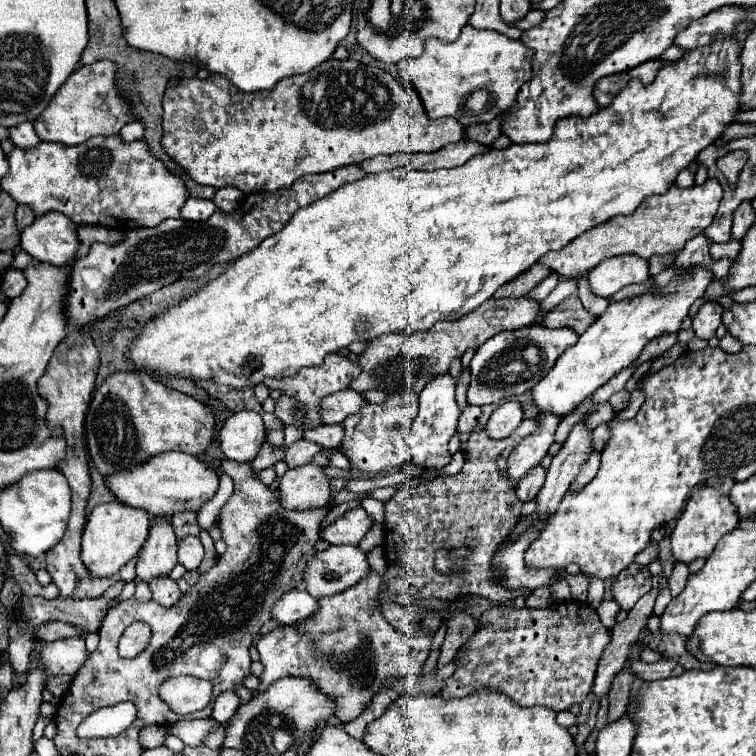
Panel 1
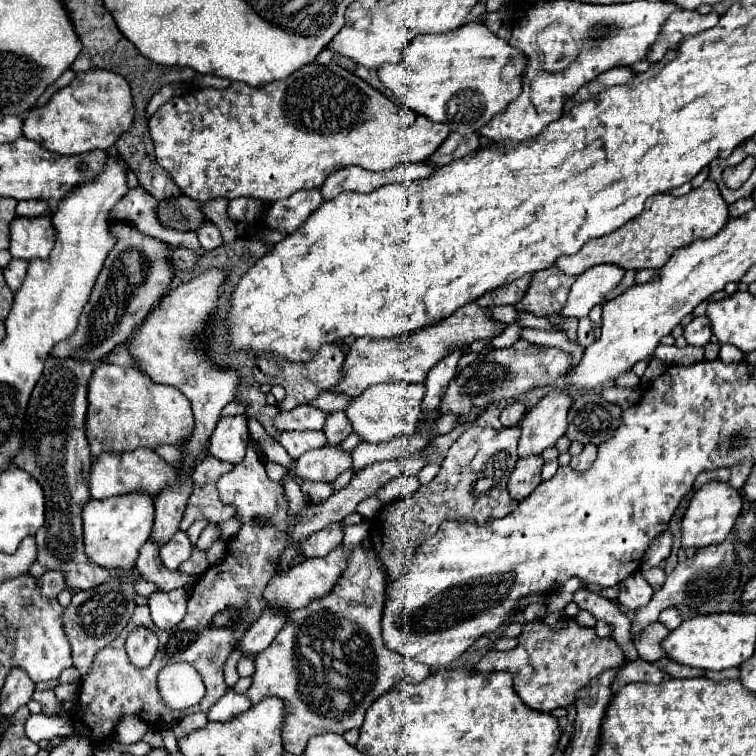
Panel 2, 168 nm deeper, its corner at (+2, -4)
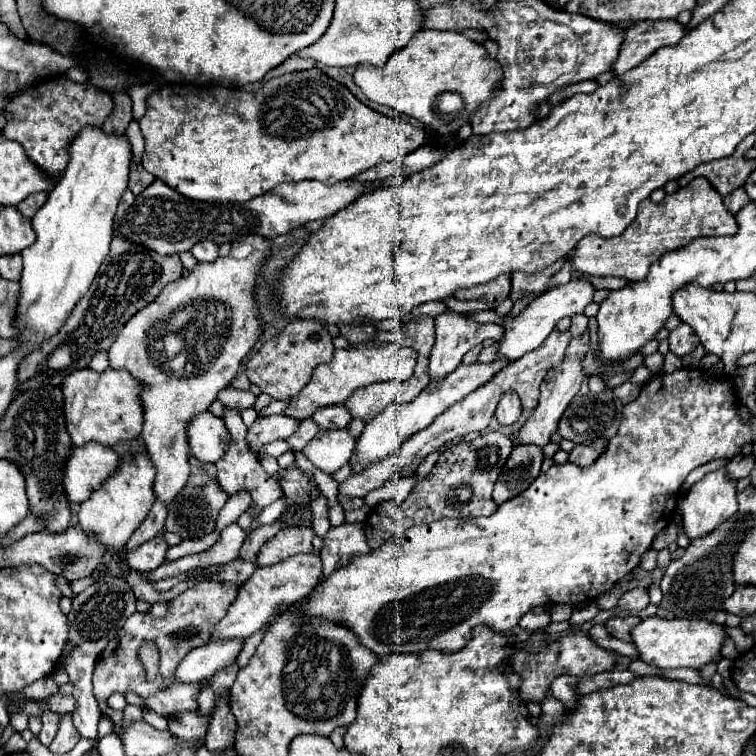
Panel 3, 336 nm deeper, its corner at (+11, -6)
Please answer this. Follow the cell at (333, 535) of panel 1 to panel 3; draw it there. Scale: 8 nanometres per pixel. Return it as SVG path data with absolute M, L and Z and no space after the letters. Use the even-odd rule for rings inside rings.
M288 527L282 529L268 545L258 553L256 565L274 565L280 563L292 555L298 553L312 553L312 539L314 539L314 529L312 527Z

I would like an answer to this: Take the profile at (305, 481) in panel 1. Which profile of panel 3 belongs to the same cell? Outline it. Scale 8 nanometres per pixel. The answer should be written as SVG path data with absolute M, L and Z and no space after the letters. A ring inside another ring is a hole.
M334 429L334 431L320 431L304 449L302 453L322 469L324 473L332 475L342 465L350 461L350 455L354 451L356 439L348 433L348 429Z

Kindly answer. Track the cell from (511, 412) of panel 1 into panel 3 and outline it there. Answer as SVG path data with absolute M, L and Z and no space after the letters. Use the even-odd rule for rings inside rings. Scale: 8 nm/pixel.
M508 391L504 393L504 397L500 399L498 407L496 407L496 419L500 425L514 425L518 421L522 413L522 405L520 399L516 399L516 393Z

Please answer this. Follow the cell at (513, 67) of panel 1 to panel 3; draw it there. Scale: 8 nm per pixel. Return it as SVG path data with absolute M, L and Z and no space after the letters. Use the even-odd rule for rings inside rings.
M422 29L420 33L416 33L416 39L412 39L406 47L396 51L386 61L386 65L374 67L364 63L354 73L356 85L364 91L364 95L370 101L394 107L396 111L418 119L430 131L442 135L460 131L460 127L470 121L470 117L476 113L482 101L494 97L494 93L500 93L502 91L500 77L502 77L500 63L488 55L482 43L476 43L458 31L430 31L430 29ZM446 91L462 95L464 99L462 111L454 115L442 115L436 111L434 107L436 97Z

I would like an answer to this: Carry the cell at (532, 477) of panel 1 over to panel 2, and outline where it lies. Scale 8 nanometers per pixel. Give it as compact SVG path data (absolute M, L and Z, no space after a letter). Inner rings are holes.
M539 455L517 461L517 465L509 477L509 483L507 483L507 489L513 499L525 499L529 493L533 493L537 489L537 485L541 483L543 463L545 461Z

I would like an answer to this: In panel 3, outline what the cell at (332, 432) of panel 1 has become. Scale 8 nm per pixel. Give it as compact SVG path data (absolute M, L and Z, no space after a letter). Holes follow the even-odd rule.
M334 405L334 407L324 407L324 409L318 409L314 415L312 415L314 423L326 431L326 429L346 429L348 423L352 421L350 413L344 409L344 405Z

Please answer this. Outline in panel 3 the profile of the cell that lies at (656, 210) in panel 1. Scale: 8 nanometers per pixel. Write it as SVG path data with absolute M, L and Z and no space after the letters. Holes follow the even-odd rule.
M696 177L686 187L664 197L662 203L652 203L644 199L638 205L636 219L626 227L626 231L612 239L602 239L594 235L586 235L578 241L572 251L570 265L578 275L614 275L624 277L628 281L640 281L648 275L648 267L660 259L664 253L688 245L688 241L696 237L712 237L712 235L732 235L736 233L736 219L726 211L722 197L704 181L704 177Z

